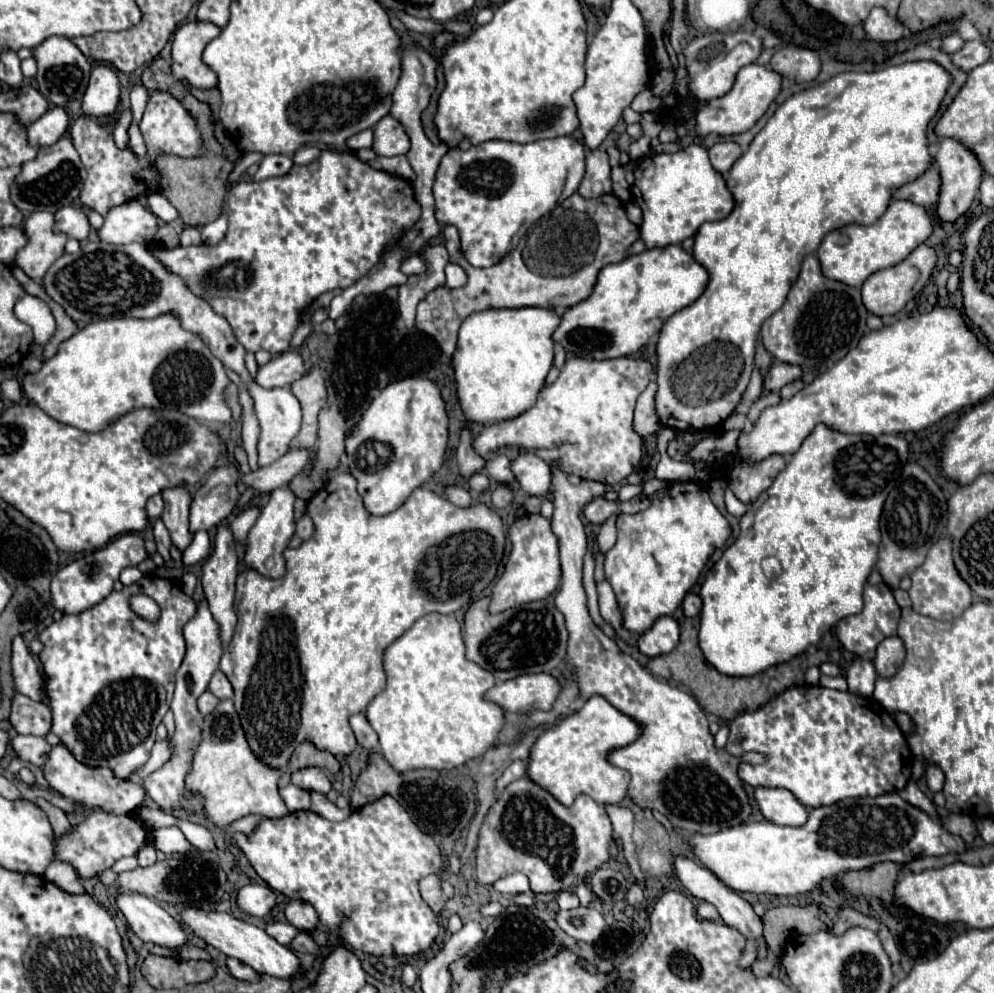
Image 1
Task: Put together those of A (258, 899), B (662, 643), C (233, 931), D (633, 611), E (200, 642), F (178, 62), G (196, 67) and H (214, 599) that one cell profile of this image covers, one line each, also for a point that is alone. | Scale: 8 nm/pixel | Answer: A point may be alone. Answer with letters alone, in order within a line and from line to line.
A
B
C
D
E
F G
H

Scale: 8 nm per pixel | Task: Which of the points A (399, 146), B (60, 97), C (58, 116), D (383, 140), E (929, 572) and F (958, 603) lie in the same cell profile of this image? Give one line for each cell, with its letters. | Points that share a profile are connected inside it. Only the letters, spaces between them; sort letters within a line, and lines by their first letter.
A D
B
C
E F

